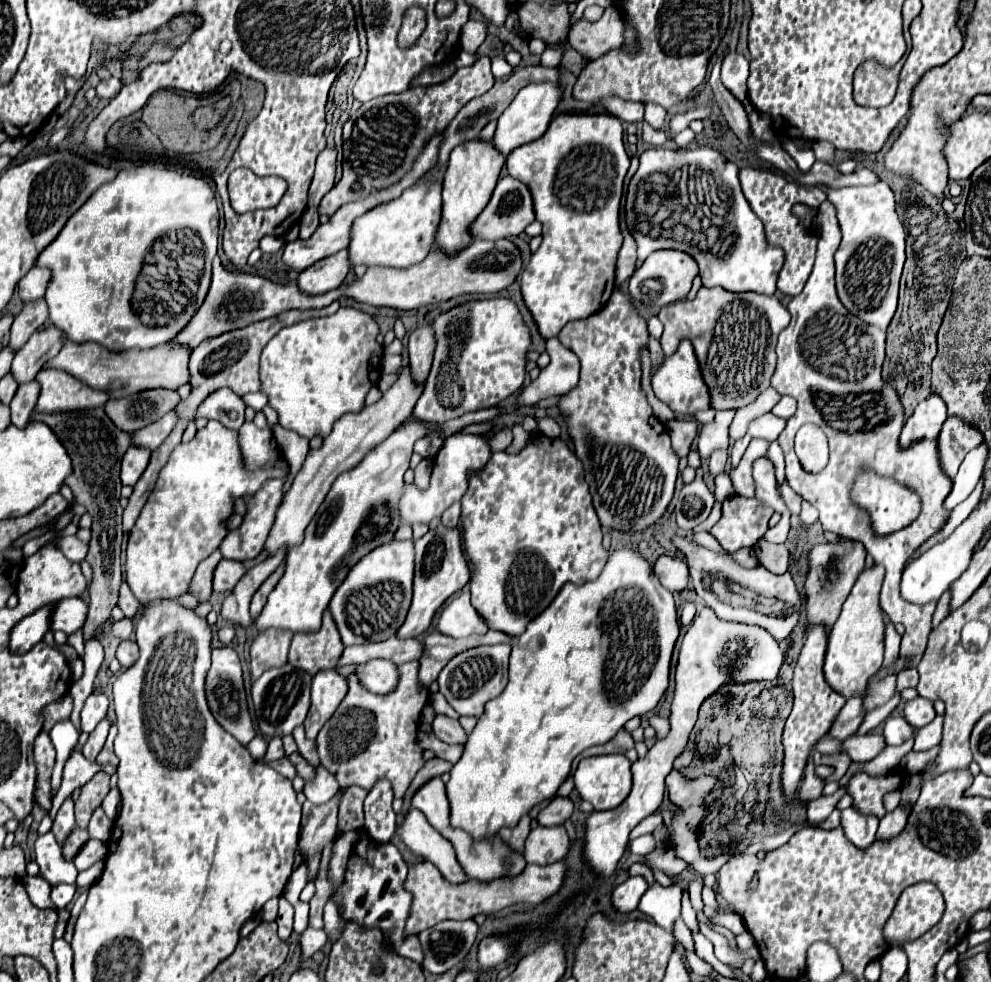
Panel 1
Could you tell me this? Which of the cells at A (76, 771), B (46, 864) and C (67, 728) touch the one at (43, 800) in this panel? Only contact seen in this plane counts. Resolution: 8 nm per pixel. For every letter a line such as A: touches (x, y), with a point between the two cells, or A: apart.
A: touches (52, 804)
B: apart
C: touches (54, 764)

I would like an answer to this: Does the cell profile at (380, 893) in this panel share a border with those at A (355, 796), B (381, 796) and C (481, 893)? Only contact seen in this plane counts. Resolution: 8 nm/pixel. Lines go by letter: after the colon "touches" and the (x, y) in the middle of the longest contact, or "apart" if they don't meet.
A: touches (350, 829)
B: touches (373, 837)
C: touches (411, 905)

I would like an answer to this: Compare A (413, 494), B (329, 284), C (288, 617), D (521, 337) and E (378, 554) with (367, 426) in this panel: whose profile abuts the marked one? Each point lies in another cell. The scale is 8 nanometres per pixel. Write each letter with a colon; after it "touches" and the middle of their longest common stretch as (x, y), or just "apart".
A: apart
B: apart
C: touches (338, 476)
D: touches (416, 402)
E: apart

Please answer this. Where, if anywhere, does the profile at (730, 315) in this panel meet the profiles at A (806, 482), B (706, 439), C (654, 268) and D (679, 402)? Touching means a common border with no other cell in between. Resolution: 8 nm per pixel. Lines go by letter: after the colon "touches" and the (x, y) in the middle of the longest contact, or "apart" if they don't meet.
A: touches (776, 344)
B: touches (726, 408)
C: touches (670, 302)
D: touches (699, 365)

